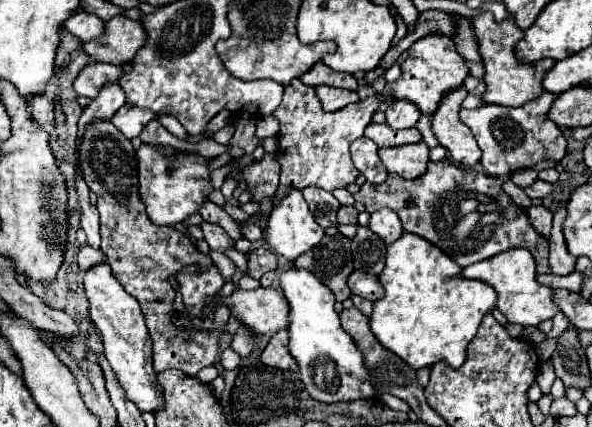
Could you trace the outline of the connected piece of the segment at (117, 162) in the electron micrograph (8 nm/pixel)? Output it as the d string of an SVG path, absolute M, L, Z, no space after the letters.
M95 120L87 124L83 140L77 150L83 178L93 194L97 194L97 210L101 214L101 250L109 258L109 266L119 284L139 300L147 320L149 336L153 342L153 368L163 372L169 368L183 370L185 374L197 374L201 368L215 364L219 358L219 332L177 332L171 324L171 310L175 290L169 284L169 276L177 276L183 266L197 264L201 268L213 266L207 254L201 254L191 236L167 228L155 226L145 214L137 190L137 158L131 140L127 140L109 120Z

